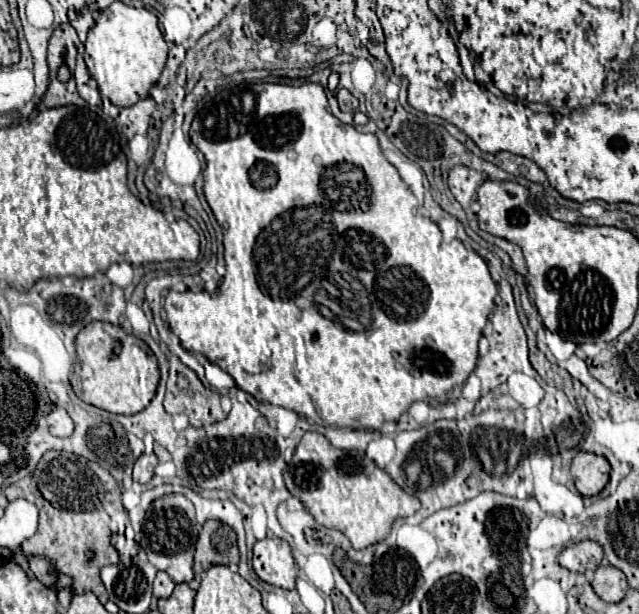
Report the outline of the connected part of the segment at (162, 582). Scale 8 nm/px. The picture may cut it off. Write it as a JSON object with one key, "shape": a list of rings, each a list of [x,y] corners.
{"shape":[[[158,572],[154,580],[154,596],[156,598],[168,598],[174,592],[174,582],[166,572]]]}

